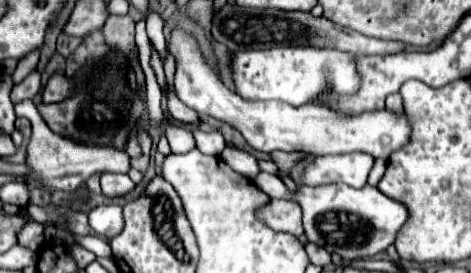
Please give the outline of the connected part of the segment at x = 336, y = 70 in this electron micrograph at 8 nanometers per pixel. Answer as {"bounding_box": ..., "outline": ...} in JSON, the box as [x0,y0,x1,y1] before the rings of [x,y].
{"bounding_box":[231,47,359,105],"outline":[[[273,47],[263,51],[233,51],[231,53],[231,77],[235,93],[251,101],[285,101],[289,105],[315,103],[323,91],[335,91],[347,97],[359,89],[359,75],[355,71],[353,55],[337,49],[319,47]]]}

